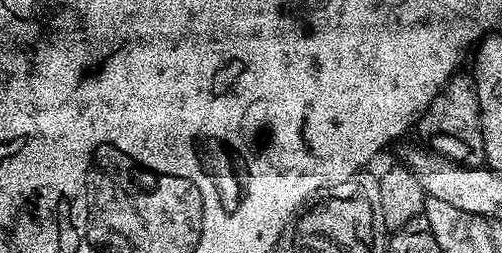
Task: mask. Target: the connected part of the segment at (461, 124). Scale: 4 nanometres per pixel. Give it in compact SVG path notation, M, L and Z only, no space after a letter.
M456 72L448 81L442 93L438 93L431 106L423 113L417 122L417 133L428 141L430 146L439 156L447 158L455 165L466 167L479 167L483 160L483 136L481 135L481 123L479 122L479 104L475 94L475 78Z

